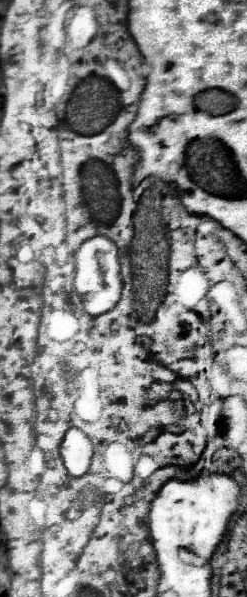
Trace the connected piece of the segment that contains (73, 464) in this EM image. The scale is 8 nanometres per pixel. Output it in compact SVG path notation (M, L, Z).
M79 429L67 431L63 445L61 445L61 457L65 461L69 475L73 477L85 475L91 465L91 455L93 455L93 445L89 437Z

